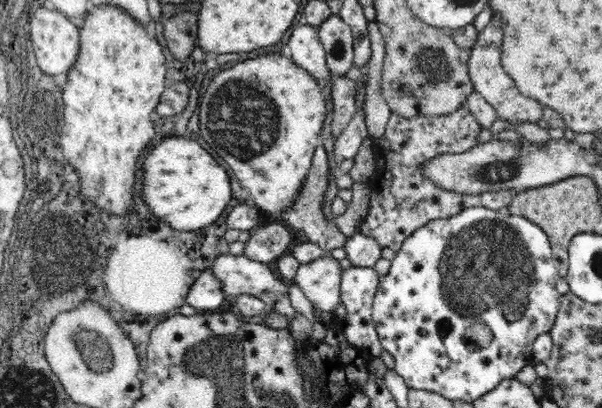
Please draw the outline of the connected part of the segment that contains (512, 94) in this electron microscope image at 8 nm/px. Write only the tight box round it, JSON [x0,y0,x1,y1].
[470,16,544,124]

